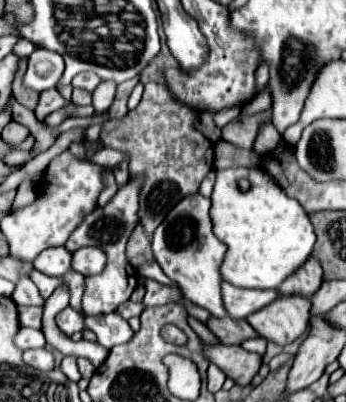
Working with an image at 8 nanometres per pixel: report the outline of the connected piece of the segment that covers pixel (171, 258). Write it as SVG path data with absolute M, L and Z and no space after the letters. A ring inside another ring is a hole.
M200 192L184 196L164 218L164 222L154 232L152 250L162 266L164 274L178 284L182 296L192 304L206 308L212 316L226 316L220 298L220 264L226 254L226 246L214 236L210 222L210 198L204 198Z

